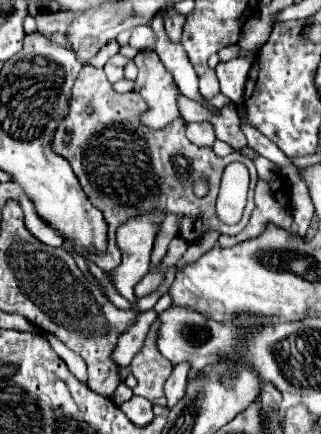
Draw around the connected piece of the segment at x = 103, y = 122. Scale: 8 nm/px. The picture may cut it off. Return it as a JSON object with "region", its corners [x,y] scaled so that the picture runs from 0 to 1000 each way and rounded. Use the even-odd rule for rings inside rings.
{"region":[[[265,152],[227,194],[215,258],[196,272],[196,286],[184,286],[159,327],[159,346],[196,359],[221,378],[283,470],[321,488],[340,530],[333,581],[315,590],[277,585],[271,599],[302,608],[327,627],[352,627],[371,613],[377,581],[358,567],[358,530],[421,488],[427,493],[458,484],[551,488],[564,544],[576,553],[607,558],[632,548],[632,535],[645,525],[676,525],[688,539],[732,544],[732,535],[751,535],[751,525],[763,525],[788,484],[788,433],[801,419],[801,396],[794,396],[794,378],[776,364],[751,359],[745,350],[720,350],[701,364],[676,364],[657,341],[614,341],[583,323],[564,276],[551,276],[551,286],[533,286],[514,300],[445,295],[439,286],[414,281],[433,276],[433,263],[445,253],[458,253],[458,235],[427,212],[371,217],[346,203],[321,161]],[[271,244],[296,249],[290,263],[265,258]],[[202,295],[227,295],[221,332],[190,327],[190,313],[202,313]],[[720,373],[757,373],[769,378],[776,392],[788,392],[776,461],[757,502],[738,512],[738,521],[701,521],[670,488],[670,456],[676,456],[688,401],[701,382]],[[626,406],[645,406],[657,424],[657,442],[639,456],[607,456],[601,424]]]}

